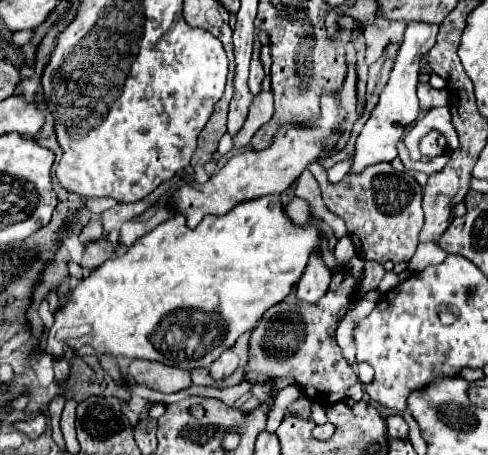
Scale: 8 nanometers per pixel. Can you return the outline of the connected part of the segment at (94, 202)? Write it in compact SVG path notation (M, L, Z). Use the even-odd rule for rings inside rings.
M92 198L86 201L86 207L92 215L100 215L100 213L104 213L104 209L112 208L117 204L118 202L112 198Z

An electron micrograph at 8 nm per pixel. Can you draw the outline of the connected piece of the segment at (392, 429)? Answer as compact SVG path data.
M390 415L386 417L386 425L388 425L388 435L390 437L408 437L408 425L400 415Z

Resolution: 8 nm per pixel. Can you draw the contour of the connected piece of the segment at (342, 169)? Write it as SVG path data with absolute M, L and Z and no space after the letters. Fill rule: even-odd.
M350 159L336 163L334 167L327 170L330 181L332 183L338 183L340 179L344 179L344 175L348 173L348 169L350 169Z

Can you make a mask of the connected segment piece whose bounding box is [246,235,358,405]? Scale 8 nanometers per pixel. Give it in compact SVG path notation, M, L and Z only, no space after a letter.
M342 237L336 243L336 271L332 273L330 287L326 295L316 305L304 305L304 301L296 301L296 291L280 301L280 305L268 309L264 317L258 321L256 329L252 329L248 343L248 371L262 371L268 377L292 377L300 381L300 389L310 401L318 401L322 405L332 405L344 399L346 391L358 383L358 375L348 365L342 355L340 345L336 343L338 321L346 313L356 289L356 279L348 273L348 263L354 255L354 245L350 237Z

